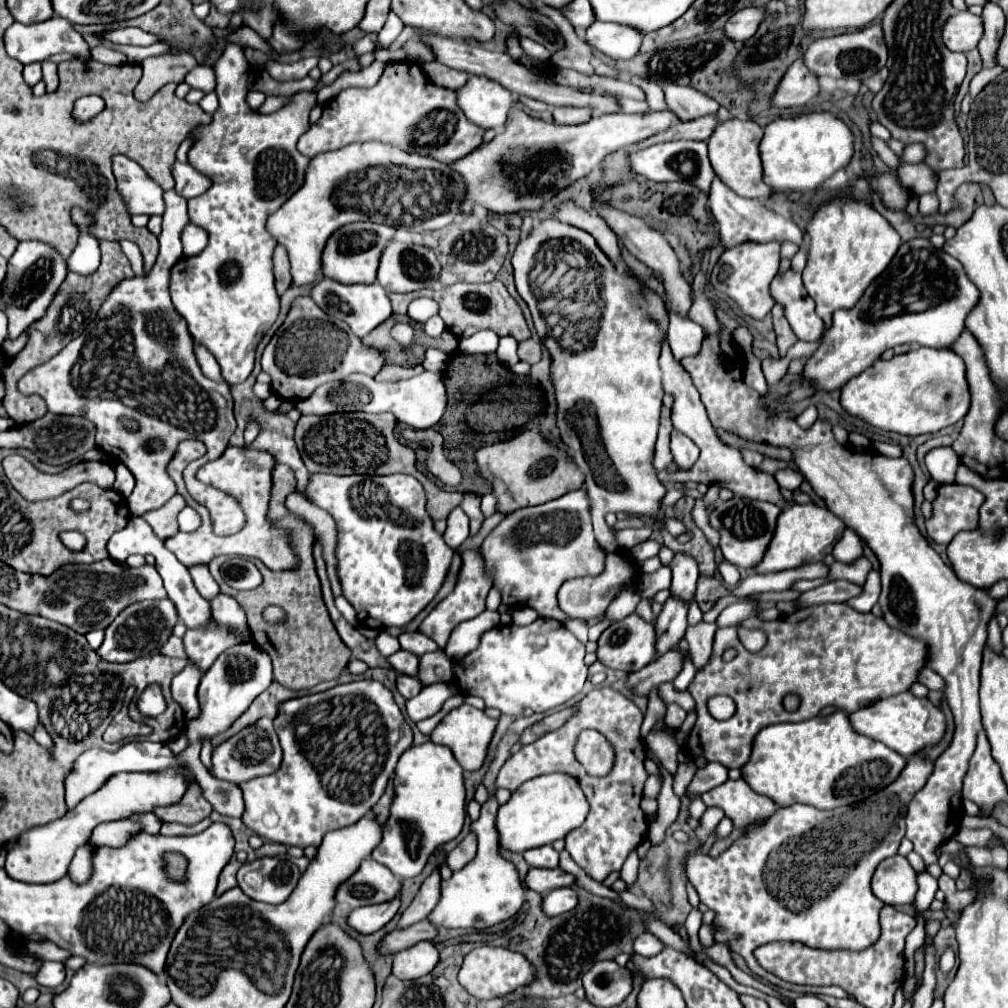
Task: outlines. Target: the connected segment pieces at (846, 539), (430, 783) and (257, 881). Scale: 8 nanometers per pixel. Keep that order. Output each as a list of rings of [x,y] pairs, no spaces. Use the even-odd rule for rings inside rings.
[[[847,529],[843,533],[843,537],[835,543],[833,547],[833,557],[835,561],[841,561],[841,563],[853,563],[857,561],[859,557],[863,555],[863,541],[861,537],[853,531],[853,529]]]
[[[427,741],[423,745],[409,747],[401,755],[393,775],[393,787],[395,797],[391,811],[383,825],[381,841],[373,849],[371,857],[391,869],[395,877],[409,879],[423,871],[427,859],[437,847],[461,833],[465,821],[463,767],[455,761],[449,747]]]
[[[261,857],[243,863],[237,871],[237,883],[243,893],[255,901],[279,905],[297,887],[301,873],[289,859]]]

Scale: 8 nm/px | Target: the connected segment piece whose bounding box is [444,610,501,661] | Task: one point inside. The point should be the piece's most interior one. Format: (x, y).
(466, 637)

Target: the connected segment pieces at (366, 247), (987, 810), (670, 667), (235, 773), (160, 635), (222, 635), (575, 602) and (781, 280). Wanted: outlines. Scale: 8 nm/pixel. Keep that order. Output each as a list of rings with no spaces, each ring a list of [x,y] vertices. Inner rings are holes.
[[[349,223],[333,233],[323,251],[323,275],[339,283],[373,283],[379,267],[379,257],[393,239],[395,227],[381,223]]]
[[[985,731],[977,735],[977,749],[969,761],[969,771],[963,779],[963,797],[971,799],[979,807],[979,817],[989,817],[993,807],[1007,801],[1007,787],[1003,785],[1001,769],[991,761],[991,747]]]
[[[669,651],[659,661],[651,661],[641,671],[631,673],[627,677],[627,687],[639,695],[649,695],[649,691],[665,681],[673,681],[679,671],[683,669],[683,661],[689,653],[687,651]]]
[[[261,717],[255,725],[241,729],[237,735],[229,737],[227,741],[223,741],[221,745],[217,745],[213,749],[209,773],[215,775],[217,779],[223,779],[223,781],[243,783],[253,777],[261,777],[261,775],[269,775],[269,773],[277,771],[281,765],[281,757],[283,757],[281,745],[279,745],[277,733],[273,729],[273,719]]]
[[[171,599],[141,601],[141,603],[135,603],[135,605],[129,605],[107,627],[105,641],[97,649],[97,653],[103,661],[109,661],[109,663],[127,663],[127,661],[145,657],[151,649],[167,643],[175,623],[177,623],[177,609],[175,609]]]
[[[221,593],[209,603],[213,609],[213,623],[197,631],[189,629],[183,637],[189,659],[195,661],[203,673],[219,653],[237,645],[239,633],[247,627],[245,611],[233,597]]]
[[[623,551],[617,553],[607,553],[607,561],[605,561],[605,571],[599,577],[579,577],[579,579],[571,579],[565,581],[563,587],[559,589],[559,607],[567,613],[567,617],[575,617],[575,619],[593,619],[601,613],[605,613],[605,609],[609,607],[609,603],[615,599],[617,591],[623,585],[635,585],[635,575],[637,575],[637,567],[627,561],[627,555]]]
[[[789,267],[777,273],[771,281],[771,297],[783,307],[785,319],[801,341],[817,341],[823,335],[825,325],[815,313],[815,301],[805,291],[799,271]]]

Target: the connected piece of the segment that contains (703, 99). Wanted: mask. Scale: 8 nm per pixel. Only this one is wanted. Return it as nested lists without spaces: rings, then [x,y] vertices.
[[[667,83],[663,87],[665,91],[665,103],[679,115],[681,121],[691,121],[703,115],[717,113],[719,103],[705,93],[693,89],[693,87],[683,87],[683,85],[671,85]]]

